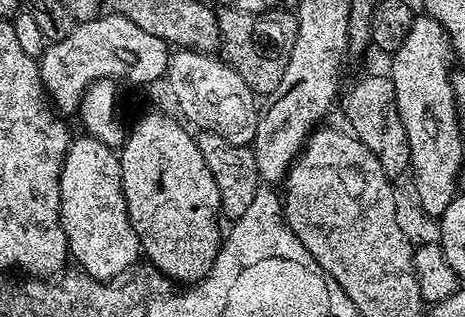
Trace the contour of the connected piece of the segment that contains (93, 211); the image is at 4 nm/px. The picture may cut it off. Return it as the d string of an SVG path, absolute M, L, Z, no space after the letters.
M89 135L75 136L66 151L60 171L60 203L62 204L62 226L66 232L68 253L79 261L80 269L98 281L113 282L113 277L126 273L142 253L142 244L130 222L126 196L122 186L122 162L113 148L100 143Z

